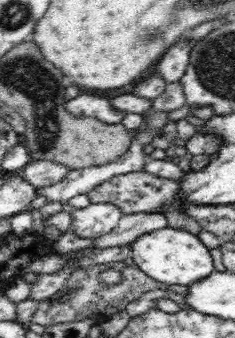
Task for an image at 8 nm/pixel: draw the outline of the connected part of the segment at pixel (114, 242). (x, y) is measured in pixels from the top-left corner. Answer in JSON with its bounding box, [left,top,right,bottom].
[94,213,167,247]

